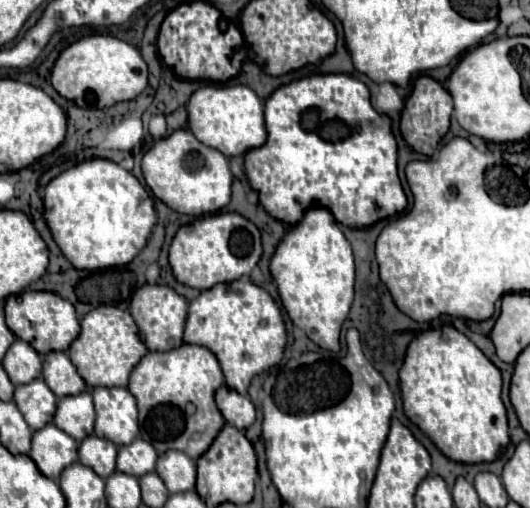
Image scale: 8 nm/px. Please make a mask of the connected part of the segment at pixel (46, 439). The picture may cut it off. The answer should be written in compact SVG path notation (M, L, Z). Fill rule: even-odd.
M49 423L33 433L33 447L29 451L29 457L45 477L59 479L63 469L79 459L77 449L79 443L73 437Z

